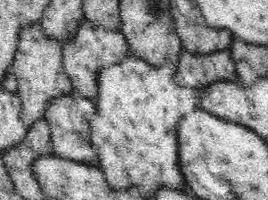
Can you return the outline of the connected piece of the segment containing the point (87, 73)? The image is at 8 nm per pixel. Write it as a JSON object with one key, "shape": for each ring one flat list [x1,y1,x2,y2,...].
{"shape":[[83,18,77,31,68,42,61,43,63,69,69,76,75,91,86,99,95,103,97,101,97,74,98,71,111,62,118,62,123,56,131,54,130,47,126,42,126,37,121,30,113,28,103,28,93,22]]}

